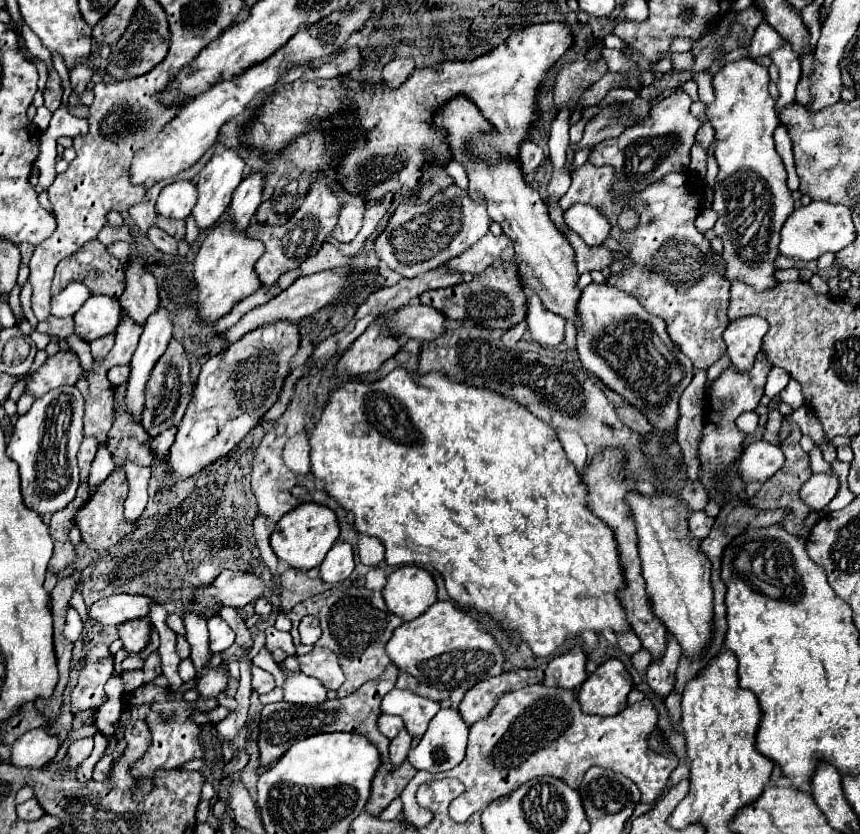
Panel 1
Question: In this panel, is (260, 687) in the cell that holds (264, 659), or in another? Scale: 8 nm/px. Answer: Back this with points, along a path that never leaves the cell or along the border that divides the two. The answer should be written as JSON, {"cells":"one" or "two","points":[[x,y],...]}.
{"cells":"two","points":[[251,663],[255,664],[255,666],[258,666],[259,668],[262,668],[263,670],[271,672],[271,674],[275,677],[275,686]]}

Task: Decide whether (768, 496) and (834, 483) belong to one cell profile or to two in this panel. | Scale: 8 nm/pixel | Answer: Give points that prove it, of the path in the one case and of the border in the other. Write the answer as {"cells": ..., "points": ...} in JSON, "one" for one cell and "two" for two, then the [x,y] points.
{"cells":"two","points":[[811,511],[810,507],[800,498],[800,488],[804,485],[804,482],[807,482],[811,478],[811,473],[820,474],[820,472],[833,471]]}

